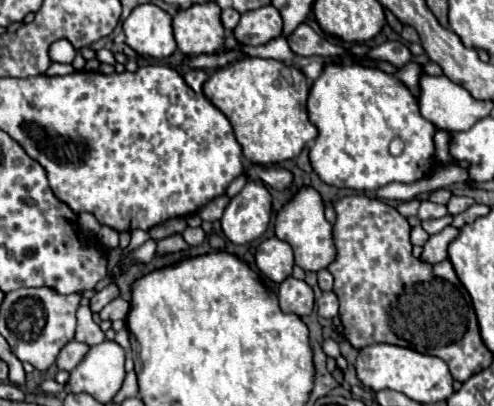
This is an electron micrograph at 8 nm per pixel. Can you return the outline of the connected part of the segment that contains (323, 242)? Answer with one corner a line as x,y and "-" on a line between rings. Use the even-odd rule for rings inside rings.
304,187
294,199
276,215
276,237
286,241
294,249
294,261
304,271
320,271
328,267
328,261
334,257
332,245
332,225
324,217
324,205
316,189

